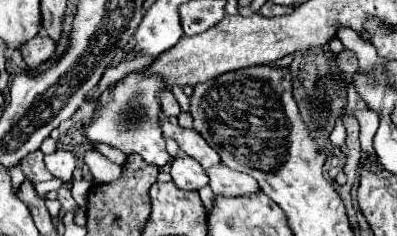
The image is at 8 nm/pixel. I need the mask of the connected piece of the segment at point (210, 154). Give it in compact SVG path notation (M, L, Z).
M166 118L160 120L160 126L162 126L162 134L166 138L174 138L178 142L180 150L184 150L188 156L192 156L194 160L198 160L204 168L212 168L212 166L222 164L218 152L212 150L208 146L208 142L194 128L192 130L180 128L178 124L172 124Z

